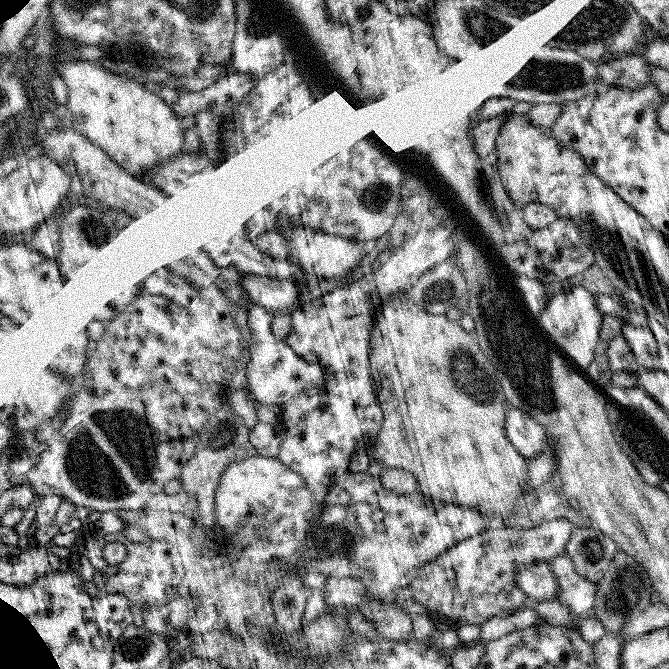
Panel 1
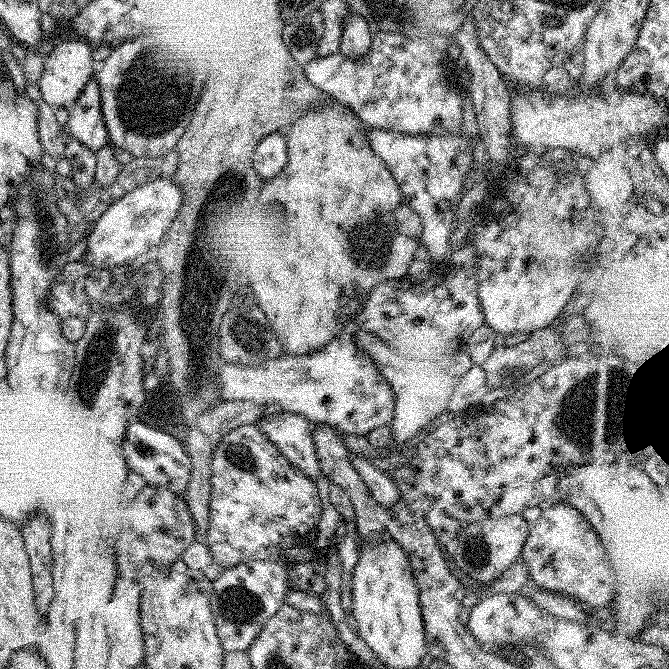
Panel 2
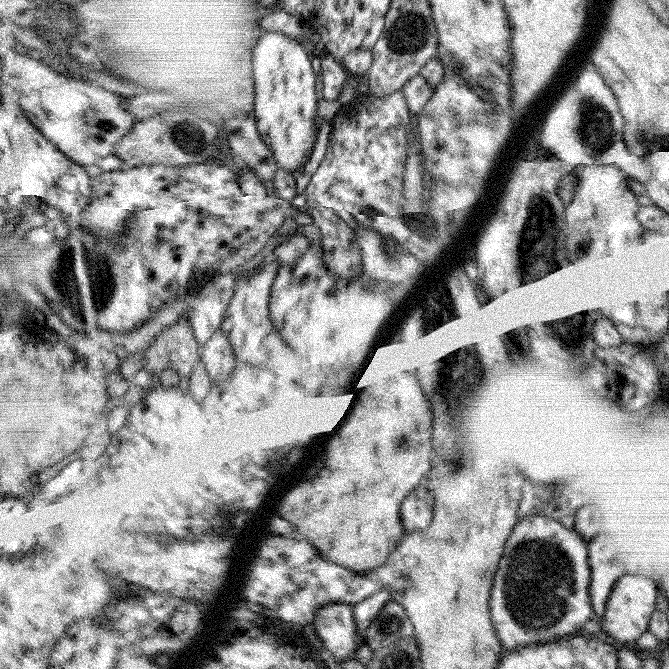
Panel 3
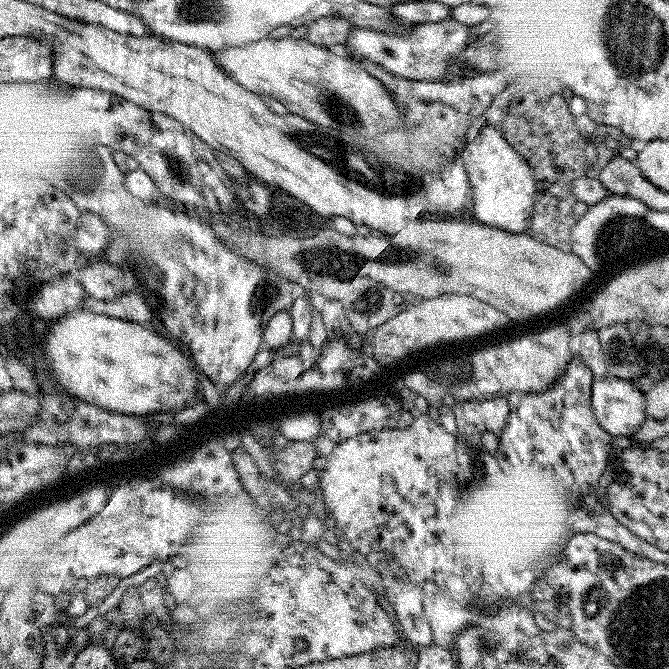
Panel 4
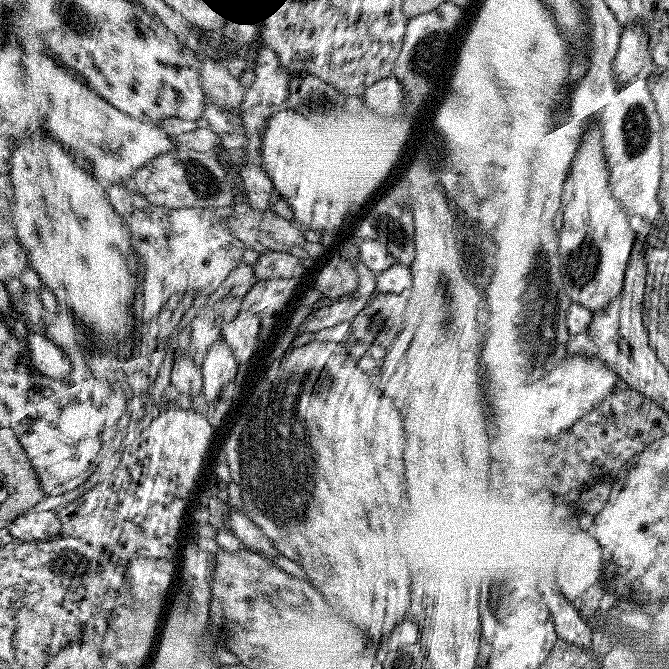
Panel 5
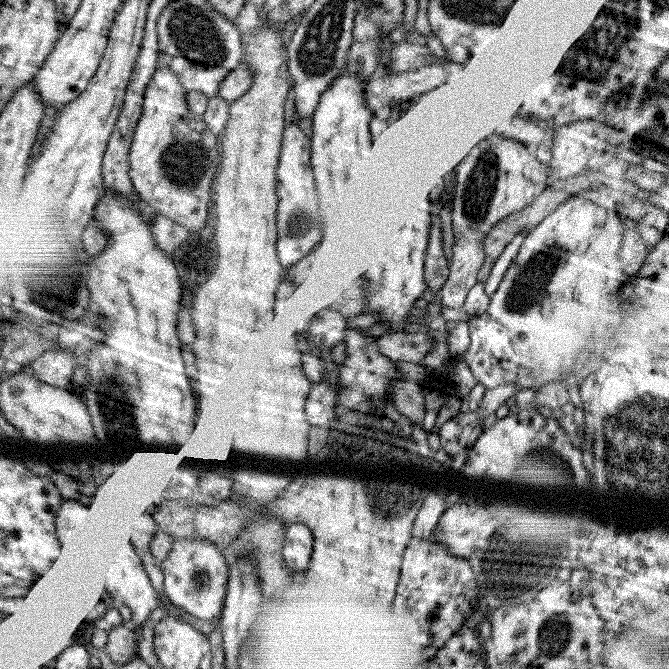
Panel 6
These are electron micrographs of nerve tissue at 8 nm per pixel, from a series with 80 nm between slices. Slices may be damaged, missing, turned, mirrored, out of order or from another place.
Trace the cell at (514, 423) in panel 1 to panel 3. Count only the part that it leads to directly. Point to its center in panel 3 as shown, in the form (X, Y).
(418, 516)

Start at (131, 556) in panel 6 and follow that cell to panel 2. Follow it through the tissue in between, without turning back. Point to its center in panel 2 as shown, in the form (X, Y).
(64, 70)

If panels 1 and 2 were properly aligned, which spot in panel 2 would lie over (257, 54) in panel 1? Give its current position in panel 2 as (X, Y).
(263, 583)

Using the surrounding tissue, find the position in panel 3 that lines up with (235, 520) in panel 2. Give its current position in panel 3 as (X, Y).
(383, 146)

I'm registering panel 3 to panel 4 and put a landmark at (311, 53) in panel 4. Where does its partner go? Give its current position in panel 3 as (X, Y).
(634, 215)

